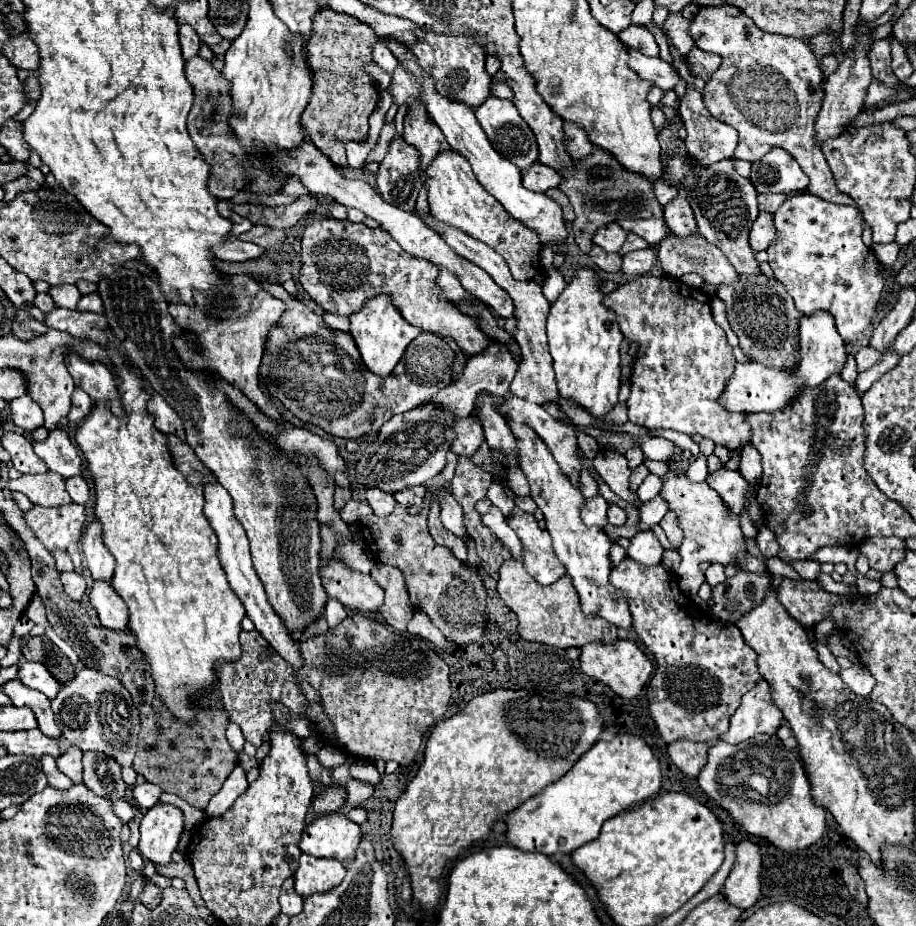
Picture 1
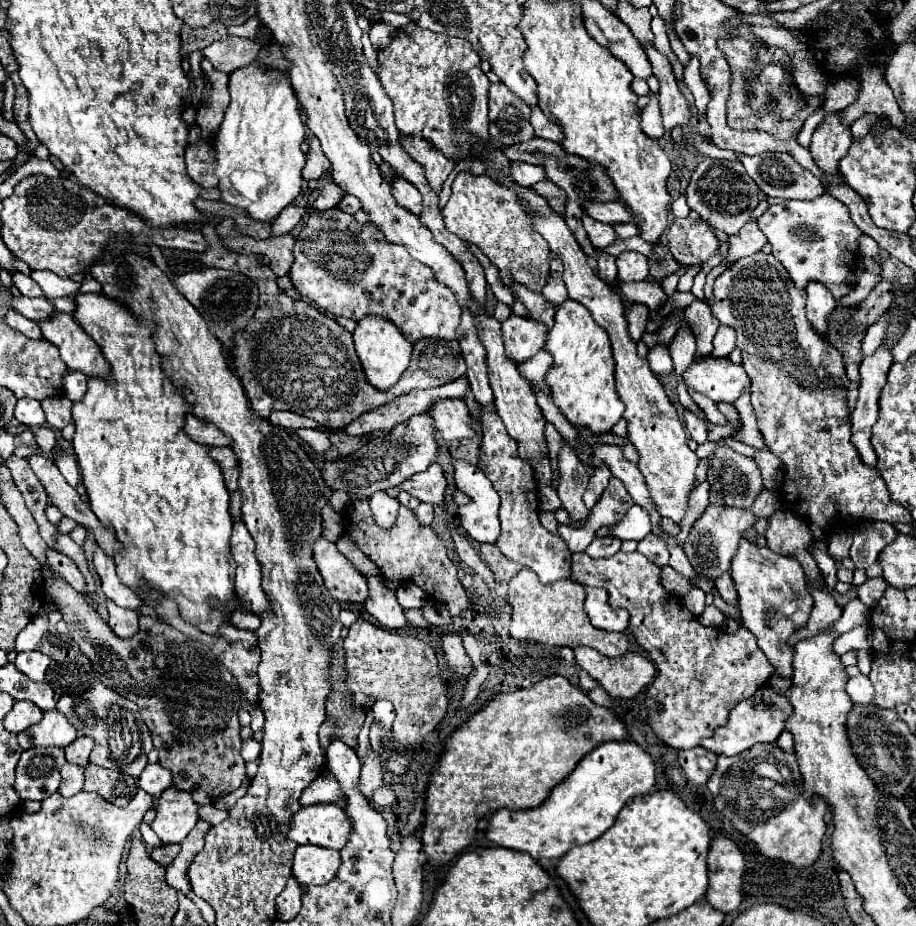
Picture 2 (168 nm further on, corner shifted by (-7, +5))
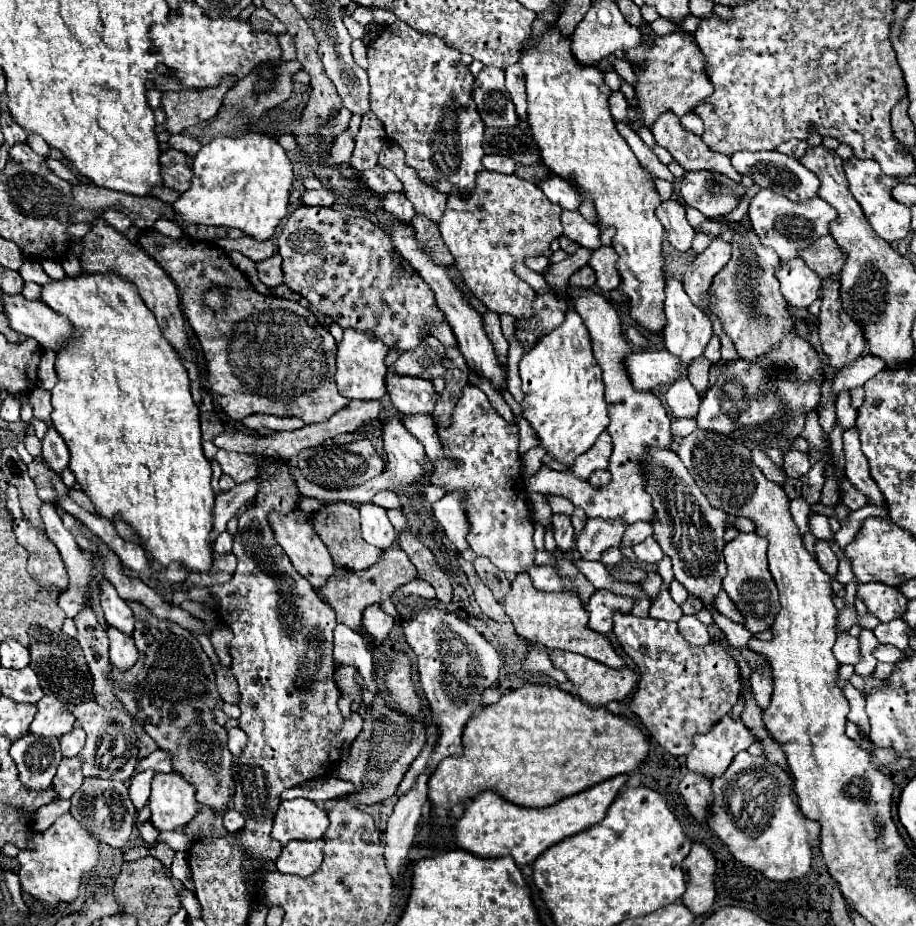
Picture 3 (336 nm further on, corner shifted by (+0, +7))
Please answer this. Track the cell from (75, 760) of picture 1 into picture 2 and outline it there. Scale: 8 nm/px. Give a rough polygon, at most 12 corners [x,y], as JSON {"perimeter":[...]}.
{"perimeter":[[77,737],[65,747],[69,763],[85,767],[93,749],[91,737]]}

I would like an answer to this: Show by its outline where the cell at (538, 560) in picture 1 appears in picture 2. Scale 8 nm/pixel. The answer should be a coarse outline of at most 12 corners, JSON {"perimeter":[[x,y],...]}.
{"perimeter":[[495,407],[481,411],[477,467],[501,497],[501,553],[541,583],[571,553],[539,523],[538,484]]}

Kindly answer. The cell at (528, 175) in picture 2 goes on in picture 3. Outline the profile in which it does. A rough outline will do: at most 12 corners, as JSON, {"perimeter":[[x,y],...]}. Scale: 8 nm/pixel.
{"perimeter":[[484,155],[482,165],[488,171],[512,175],[516,163],[506,155]]}

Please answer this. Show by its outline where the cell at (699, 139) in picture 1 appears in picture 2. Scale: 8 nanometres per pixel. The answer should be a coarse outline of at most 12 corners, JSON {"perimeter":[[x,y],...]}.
{"perimeter":[[685,195],[671,203],[673,217],[687,217],[689,205]]}

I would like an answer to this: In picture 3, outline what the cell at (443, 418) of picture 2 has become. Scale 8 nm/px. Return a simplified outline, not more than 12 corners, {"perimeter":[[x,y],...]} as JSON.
{"perimeter":[[388,373],[386,389],[404,415],[434,415],[432,381]]}

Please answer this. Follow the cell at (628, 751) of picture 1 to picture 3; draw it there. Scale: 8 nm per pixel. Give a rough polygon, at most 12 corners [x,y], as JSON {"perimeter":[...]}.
{"perimeter":[[628,775],[542,809],[482,793],[456,821],[458,847],[534,863],[598,825]]}

